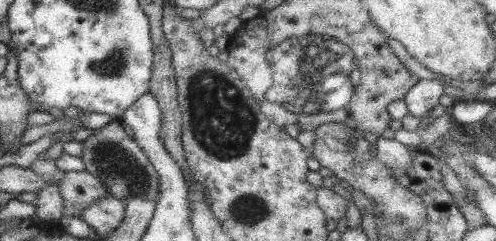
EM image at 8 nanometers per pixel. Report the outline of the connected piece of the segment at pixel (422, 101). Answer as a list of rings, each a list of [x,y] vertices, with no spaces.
[[[419,79],[405,96],[409,114],[422,119],[439,103],[439,98],[444,94],[446,85],[438,79]]]

